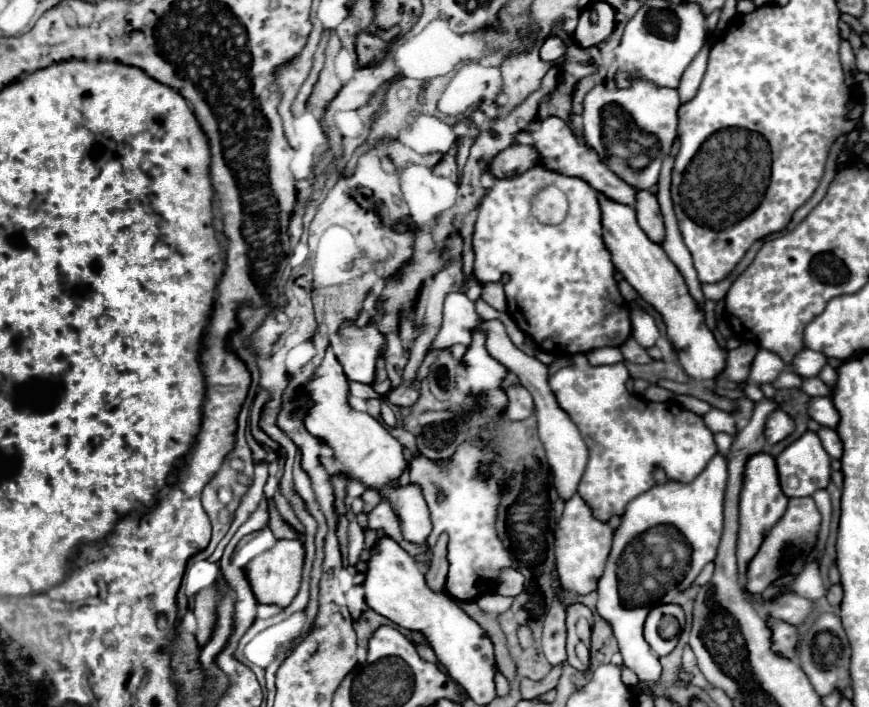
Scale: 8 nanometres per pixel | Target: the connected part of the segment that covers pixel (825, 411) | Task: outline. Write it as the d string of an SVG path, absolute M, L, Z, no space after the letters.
M826 396L826 398L810 398L808 402L808 414L810 418L814 418L818 424L822 426L830 426L830 428L836 428L838 426L838 412L832 404L832 400Z

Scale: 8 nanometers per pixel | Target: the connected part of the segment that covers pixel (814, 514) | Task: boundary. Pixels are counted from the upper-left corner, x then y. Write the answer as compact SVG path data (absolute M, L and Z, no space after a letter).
M810 496L808 498L790 498L786 514L774 524L770 534L764 538L758 554L750 562L750 570L746 574L748 592L762 594L782 576L798 576L804 570L806 560L818 542L820 522L822 522L822 516Z

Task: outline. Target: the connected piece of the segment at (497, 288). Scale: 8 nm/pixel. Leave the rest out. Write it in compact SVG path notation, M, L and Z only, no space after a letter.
M490 282L490 284L484 284L482 286L482 298L494 306L496 310L500 312L506 312L506 296L504 296L504 290L498 282Z

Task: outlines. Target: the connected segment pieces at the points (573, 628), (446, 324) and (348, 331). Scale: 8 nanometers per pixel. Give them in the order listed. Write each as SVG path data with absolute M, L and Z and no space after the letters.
M584 604L566 606L566 652L568 662L578 670L588 670L590 664L590 626L590 608L586 608Z
M450 292L444 300L440 332L434 340L434 346L454 346L454 344L470 344L470 330L474 330L474 322L478 322L478 314L474 310L474 302L462 292Z
M344 320L338 338L344 346L344 352L338 356L344 376L350 382L372 384L376 378L376 360L386 348L386 336L380 332L378 322L372 320L356 326L354 320Z

